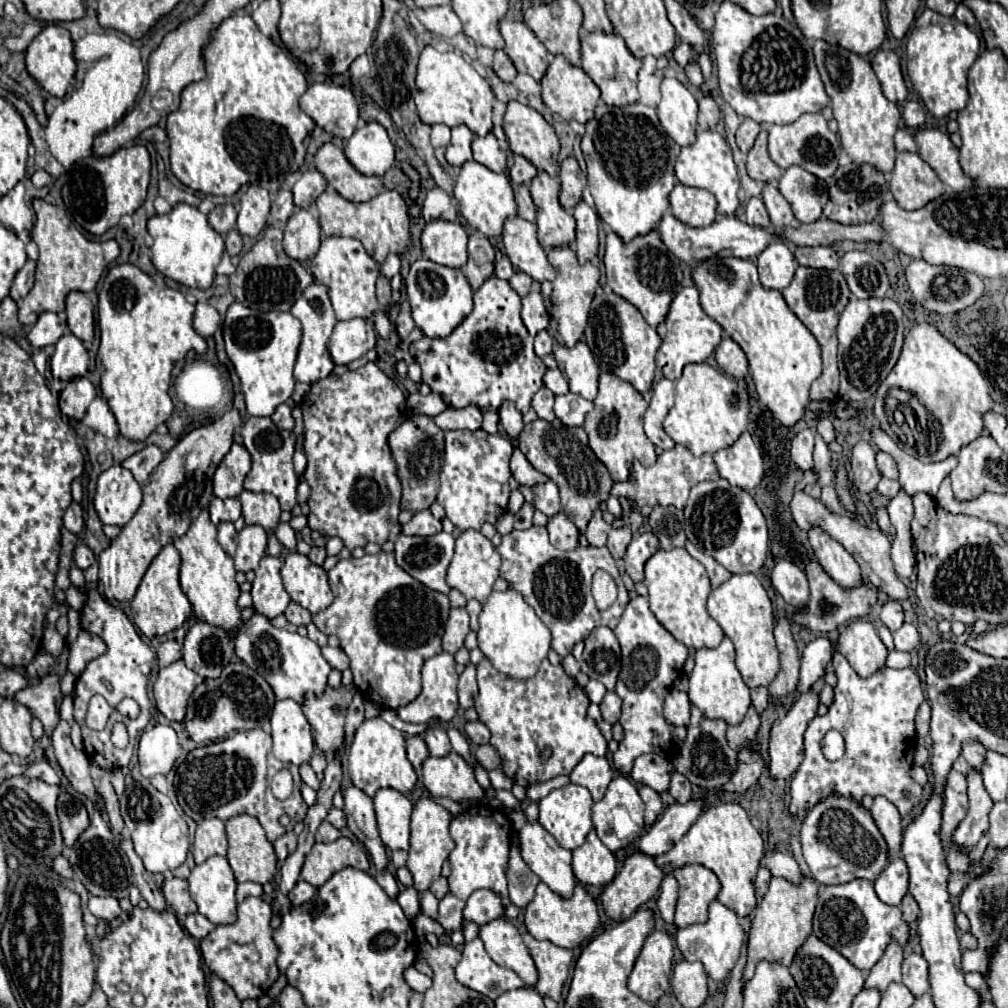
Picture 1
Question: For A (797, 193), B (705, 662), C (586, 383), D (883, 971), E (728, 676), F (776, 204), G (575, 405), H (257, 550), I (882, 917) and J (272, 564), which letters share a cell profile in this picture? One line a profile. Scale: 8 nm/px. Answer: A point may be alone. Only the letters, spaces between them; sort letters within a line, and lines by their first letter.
A
B E
C
D
F
G
H
I
J

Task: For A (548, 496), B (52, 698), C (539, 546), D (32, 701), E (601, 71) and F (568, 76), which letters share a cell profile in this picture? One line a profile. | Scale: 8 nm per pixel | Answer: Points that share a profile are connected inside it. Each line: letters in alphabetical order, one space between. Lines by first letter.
A
B D
C
E
F

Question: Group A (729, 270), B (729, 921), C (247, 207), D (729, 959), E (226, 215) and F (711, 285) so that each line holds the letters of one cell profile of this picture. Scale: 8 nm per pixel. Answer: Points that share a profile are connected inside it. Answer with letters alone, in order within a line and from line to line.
A F
B D
C
E

